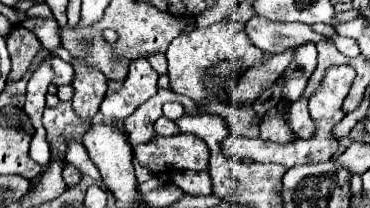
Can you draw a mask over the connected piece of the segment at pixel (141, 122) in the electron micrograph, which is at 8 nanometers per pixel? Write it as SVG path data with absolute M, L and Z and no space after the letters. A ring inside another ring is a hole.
M159 90L157 96L153 96L151 100L147 100L141 108L137 108L135 114L131 114L129 118L123 120L125 130L129 132L129 142L131 146L139 146L139 144L147 144L153 136L155 136L155 120L159 116L163 116L162 106L166 102L179 102L184 106L185 112L188 114L209 114L207 106L202 110L197 110L195 102L187 96L175 94L171 90Z

